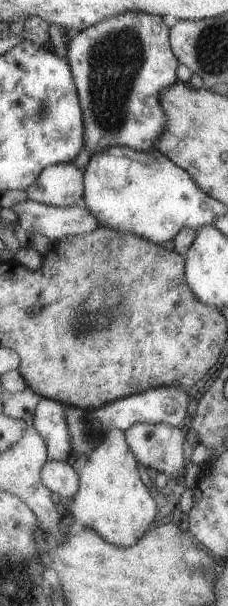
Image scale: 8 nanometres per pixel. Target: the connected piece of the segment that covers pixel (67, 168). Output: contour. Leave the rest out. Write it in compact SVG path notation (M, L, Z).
M74 161L58 163L46 168L27 189L27 198L39 203L59 207L71 207L85 194L85 168L78 168Z

